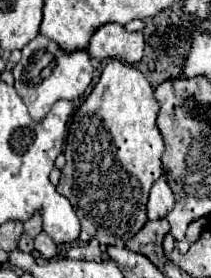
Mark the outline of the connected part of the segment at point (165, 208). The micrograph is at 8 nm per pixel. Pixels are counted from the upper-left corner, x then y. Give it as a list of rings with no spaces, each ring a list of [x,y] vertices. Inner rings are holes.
[[[159,177],[153,187],[151,187],[151,193],[149,193],[149,203],[147,203],[147,213],[149,213],[149,219],[155,221],[155,219],[161,219],[165,217],[175,205],[175,195],[171,191],[171,187],[167,185],[167,179],[165,177]]]

